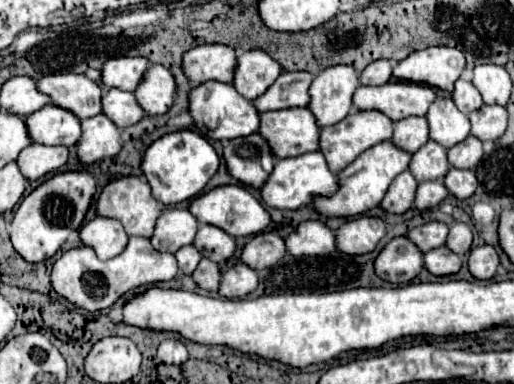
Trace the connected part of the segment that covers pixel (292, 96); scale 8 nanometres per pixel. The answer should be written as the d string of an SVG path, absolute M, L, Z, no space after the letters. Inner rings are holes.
M306 71L282 73L258 99L254 99L254 107L258 113L274 111L274 109L290 109L290 107L306 107L310 103L308 87L312 83L312 75Z

